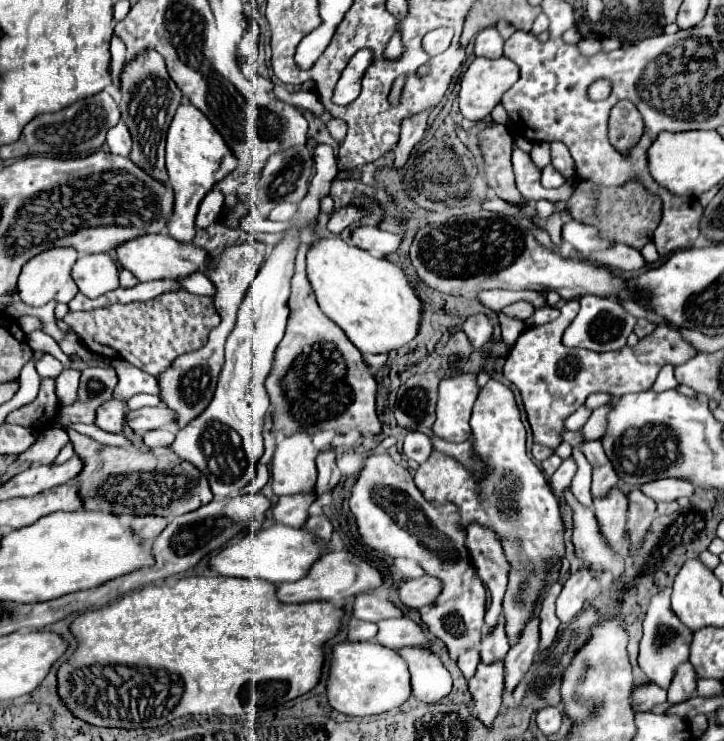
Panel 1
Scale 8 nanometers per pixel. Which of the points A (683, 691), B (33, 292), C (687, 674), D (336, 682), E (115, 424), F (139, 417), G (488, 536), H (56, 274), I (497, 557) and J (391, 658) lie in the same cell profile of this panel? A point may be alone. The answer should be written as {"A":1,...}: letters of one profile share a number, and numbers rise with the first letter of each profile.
{"A":1,"B":2,"C":1,"D":3,"E":4,"F":5,"G":6,"H":2,"I":6,"J":3}

